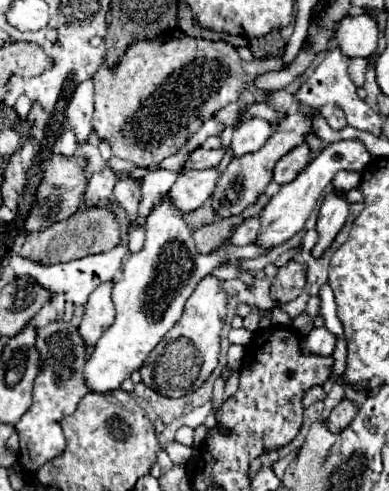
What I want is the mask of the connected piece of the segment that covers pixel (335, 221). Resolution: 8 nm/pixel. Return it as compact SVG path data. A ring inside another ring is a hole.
M332 191L330 195L326 195L326 199L320 205L320 213L318 213L318 243L312 249L312 257L322 257L324 251L332 245L334 237L338 235L338 231L342 229L342 225L348 219L348 201L342 197L344 191Z

